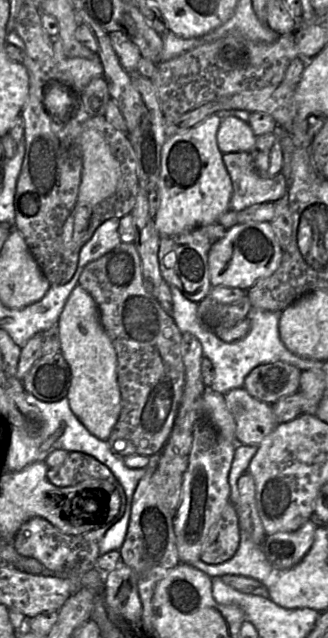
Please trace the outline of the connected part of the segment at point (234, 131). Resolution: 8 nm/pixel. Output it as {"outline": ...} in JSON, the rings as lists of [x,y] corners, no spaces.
{"outline":[[[234,116],[223,117],[216,134],[217,145],[222,153],[250,153],[256,138],[249,124]]]}

